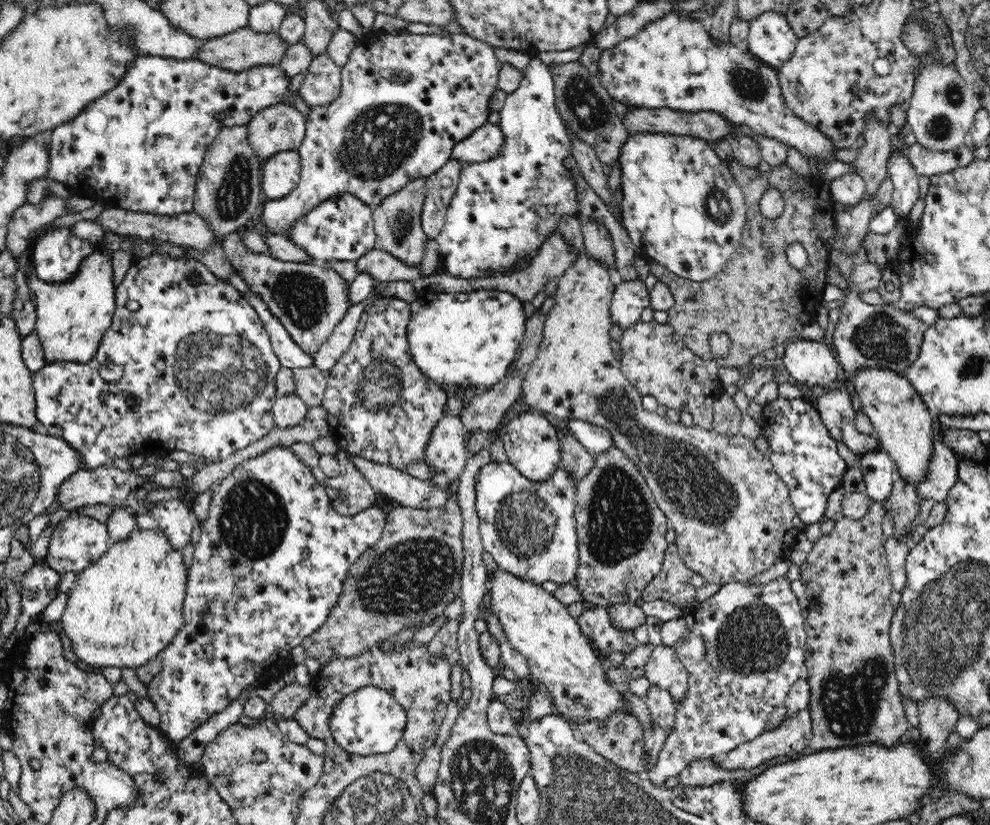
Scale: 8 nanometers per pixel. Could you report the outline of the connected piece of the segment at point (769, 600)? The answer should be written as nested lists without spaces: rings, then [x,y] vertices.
[[[778,577],[770,581],[768,584],[759,586],[748,586],[745,582],[724,583],[718,592],[702,603],[692,602],[688,607],[684,608],[683,619],[686,621],[685,631],[678,642],[673,646],[676,656],[682,661],[682,664],[689,672],[689,693],[685,699],[677,707],[675,723],[672,728],[667,730],[667,739],[664,743],[659,758],[652,768],[649,769],[648,777],[651,784],[657,788],[664,787],[667,779],[678,777],[682,773],[682,769],[687,768],[696,762],[696,760],[706,760],[719,758],[728,752],[735,750],[744,742],[750,742],[753,738],[760,736],[765,731],[770,713],[780,705],[784,705],[784,700],[788,696],[791,686],[800,678],[802,674],[802,666],[804,666],[804,654],[807,650],[807,632],[805,631],[805,619],[802,617],[802,610],[794,592],[790,589],[790,583],[786,577]]]

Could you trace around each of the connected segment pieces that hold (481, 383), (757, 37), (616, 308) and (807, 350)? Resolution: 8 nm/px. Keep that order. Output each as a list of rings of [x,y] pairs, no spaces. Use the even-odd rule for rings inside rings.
[[[489,289],[456,294],[422,293],[411,303],[411,308],[411,317],[407,324],[410,357],[428,379],[428,383],[436,383],[446,394],[452,391],[464,393],[470,388],[475,388],[476,394],[481,394],[500,382],[516,358],[518,346],[525,334],[527,319],[523,303],[508,292]]]
[[[765,12],[750,22],[747,49],[758,61],[778,72],[792,56],[798,39],[786,16]]]
[[[641,280],[618,284],[609,307],[612,325],[626,330],[641,322],[642,312],[650,307],[650,302],[648,290]]]
[[[798,338],[788,343],[780,368],[805,388],[827,387],[837,378],[840,363],[829,343]]]

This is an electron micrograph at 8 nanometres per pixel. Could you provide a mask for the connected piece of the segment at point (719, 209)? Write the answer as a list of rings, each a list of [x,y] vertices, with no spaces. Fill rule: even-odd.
[[[633,133],[622,145],[619,163],[622,171],[621,193],[623,198],[620,204],[621,213],[623,214],[622,223],[638,254],[656,260],[656,262],[659,262],[668,271],[692,282],[705,282],[716,276],[716,274],[719,274],[724,269],[724,266],[727,266],[727,262],[731,260],[732,255],[736,252],[736,245],[740,242],[743,228],[747,221],[745,198],[741,186],[736,182],[736,179],[730,172],[727,161],[718,157],[718,154],[712,149],[711,144],[704,139],[690,135]]]

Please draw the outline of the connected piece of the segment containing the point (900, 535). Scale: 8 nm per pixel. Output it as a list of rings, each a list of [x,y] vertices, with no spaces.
[[[896,474],[892,478],[892,490],[886,505],[892,515],[893,536],[898,541],[906,541],[910,546],[913,545],[912,537],[916,529],[914,523],[920,512],[920,502],[917,487]]]

